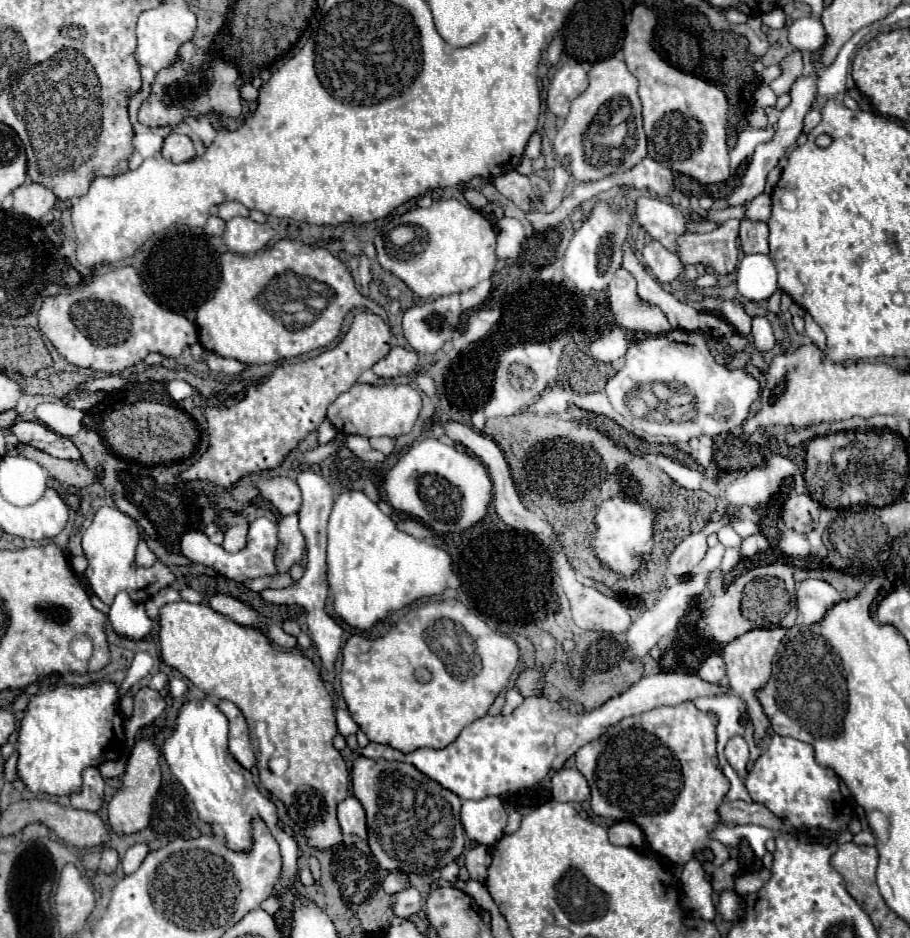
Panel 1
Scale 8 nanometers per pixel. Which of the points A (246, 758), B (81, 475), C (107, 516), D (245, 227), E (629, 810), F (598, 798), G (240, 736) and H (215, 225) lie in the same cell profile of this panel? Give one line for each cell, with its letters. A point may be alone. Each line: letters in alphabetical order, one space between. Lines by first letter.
A G
B
C
D
E F
H

